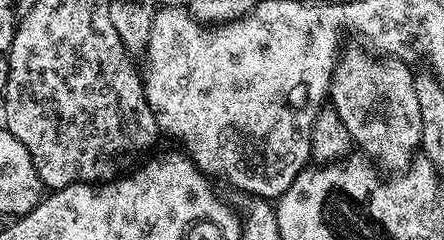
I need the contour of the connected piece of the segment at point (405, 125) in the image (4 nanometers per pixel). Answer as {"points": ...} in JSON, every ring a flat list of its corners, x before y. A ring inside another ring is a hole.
{"points":[[364,48,348,49,340,54,337,67,333,70,333,83,329,89,331,107,339,119,343,119,343,127,347,127,356,148,364,156,376,162,382,170,390,169,390,174,400,174,413,164,421,148,423,119,419,119,419,98,415,96,413,86,415,75,409,71,410,66,398,58,374,55]]}

